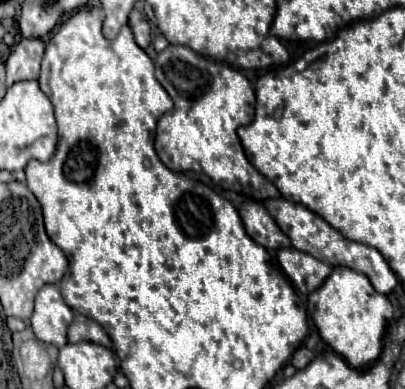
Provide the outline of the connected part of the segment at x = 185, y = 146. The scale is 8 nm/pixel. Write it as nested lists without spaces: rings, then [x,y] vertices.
[[[168,46],[164,52],[158,54],[156,58],[156,80],[162,84],[162,88],[168,92],[168,96],[174,100],[174,110],[170,114],[164,114],[158,120],[156,126],[156,154],[158,158],[176,172],[182,170],[192,170],[210,176],[218,186],[226,190],[252,190],[254,200],[268,200],[268,198],[278,198],[280,192],[278,188],[268,182],[246,158],[244,148],[240,144],[240,138],[236,134],[238,126],[250,124],[254,118],[254,98],[253,85],[234,68],[228,64],[218,64],[212,58],[204,58],[196,52],[192,52],[186,46]]]

